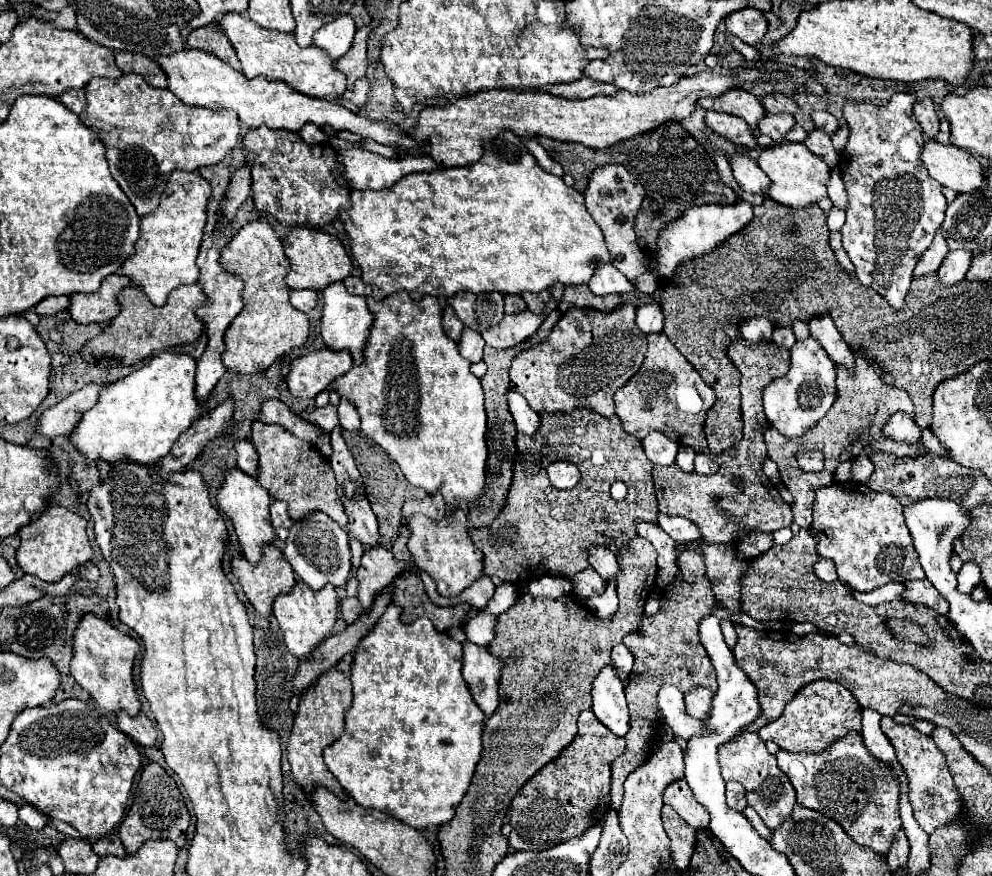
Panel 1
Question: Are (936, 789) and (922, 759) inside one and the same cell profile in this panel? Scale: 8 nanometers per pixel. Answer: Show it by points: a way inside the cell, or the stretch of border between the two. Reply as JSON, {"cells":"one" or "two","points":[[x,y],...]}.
{"cells":"one","points":[[928,774]]}

